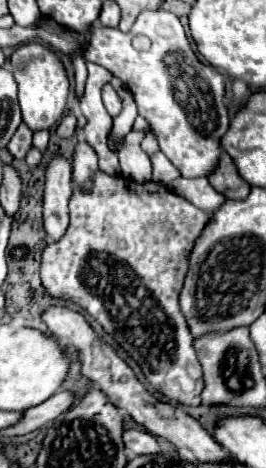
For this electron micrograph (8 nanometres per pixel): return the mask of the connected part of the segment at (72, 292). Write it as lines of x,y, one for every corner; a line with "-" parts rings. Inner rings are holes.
102,170
96,172
96,176
92,176
92,188
90,190
82,190
78,184
74,184
74,190
72,190
72,196
70,196
70,224
68,224
68,230
66,234
60,238
60,240
54,240
54,242
48,242
46,248
42,250
42,260
40,260
40,280
42,280
42,286
44,290
52,296
52,298
62,298
66,302
72,302
72,304
78,304
82,306
94,320
98,320
98,324
120,344
120,348
124,348
128,352
128,356
132,360
138,362
138,366
142,368
146,380
152,384
152,388
156,388
160,394
164,394
168,400
172,402
178,402
178,404
184,404
184,406
200,406
200,392
204,388
204,380
202,380
202,366
196,358
196,352
194,352
194,346
192,346
192,336
190,336
190,330
186,326
186,320
180,312
180,306
178,306
178,290
182,288
182,282
184,282
184,274
188,270
188,254
194,246
194,240
198,238
198,234
202,232
202,228
206,226
208,222
208,212
206,210
200,210
196,208
194,204
190,204
188,200
184,200
182,196
174,194
172,190
164,188
164,184
156,184
156,182
134,182
122,174
106,174
-
110,260
114,264
120,264
116,270
114,270
114,276
110,278

